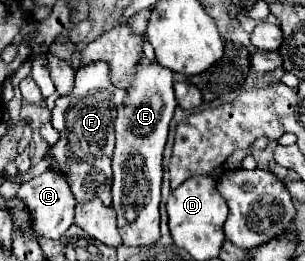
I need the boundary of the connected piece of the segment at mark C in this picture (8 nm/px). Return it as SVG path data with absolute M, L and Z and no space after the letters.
M50 166L50 170L46 170L44 174L40 174L40 176L32 178L32 180L26 180L24 184L20 184L18 198L22 202L26 202L26 208L32 210L32 214L34 214L34 230L36 230L36 236L60 238L72 226L76 200L74 200L74 194L70 190L68 178L60 170L56 170L56 168Z

